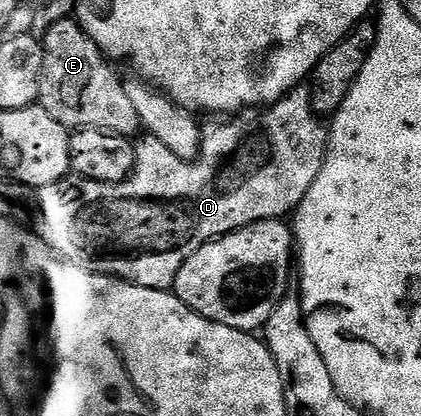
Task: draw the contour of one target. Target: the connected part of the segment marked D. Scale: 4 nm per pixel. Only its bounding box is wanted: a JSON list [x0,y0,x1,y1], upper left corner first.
[39,91,329,291]

